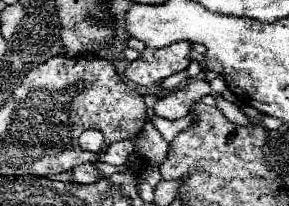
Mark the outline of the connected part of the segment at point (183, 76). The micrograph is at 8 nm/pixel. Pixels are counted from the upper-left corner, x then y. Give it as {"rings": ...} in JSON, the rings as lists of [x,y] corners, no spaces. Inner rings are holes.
{"rings":[[[183,70],[183,72],[179,72],[179,74],[175,74],[175,76],[169,76],[167,80],[163,80],[159,88],[161,88],[161,90],[175,90],[175,88],[177,88],[181,82],[185,82],[185,80],[187,80],[187,72]]]}

